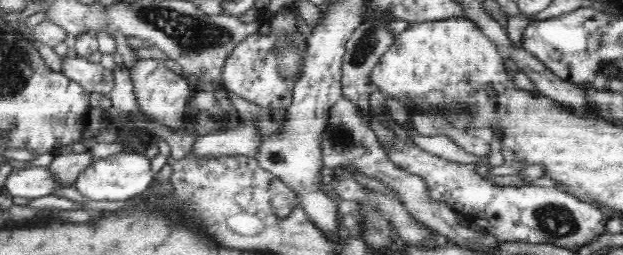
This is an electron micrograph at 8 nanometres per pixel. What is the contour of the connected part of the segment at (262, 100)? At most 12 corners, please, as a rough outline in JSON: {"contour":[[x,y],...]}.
{"contour":[[250,34],[225,59],[221,87],[286,109],[294,80],[278,75],[274,34]]}

